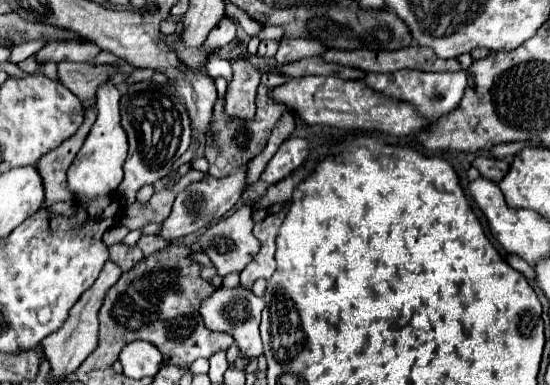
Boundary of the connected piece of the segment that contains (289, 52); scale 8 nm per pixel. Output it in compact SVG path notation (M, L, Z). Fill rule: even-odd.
M284 37L280 41L280 47L278 47L278 53L274 55L274 59L276 59L278 65L284 65L284 63L294 63L294 61L304 59L304 57L322 55L324 51L326 51L326 47L322 43L318 43L318 41Z

